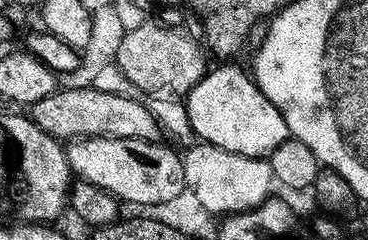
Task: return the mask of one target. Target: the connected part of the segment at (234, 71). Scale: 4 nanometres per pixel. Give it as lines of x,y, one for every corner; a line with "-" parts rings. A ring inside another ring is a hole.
235,61
211,67
184,100
195,135
203,142
250,158
266,158
290,136
279,110

